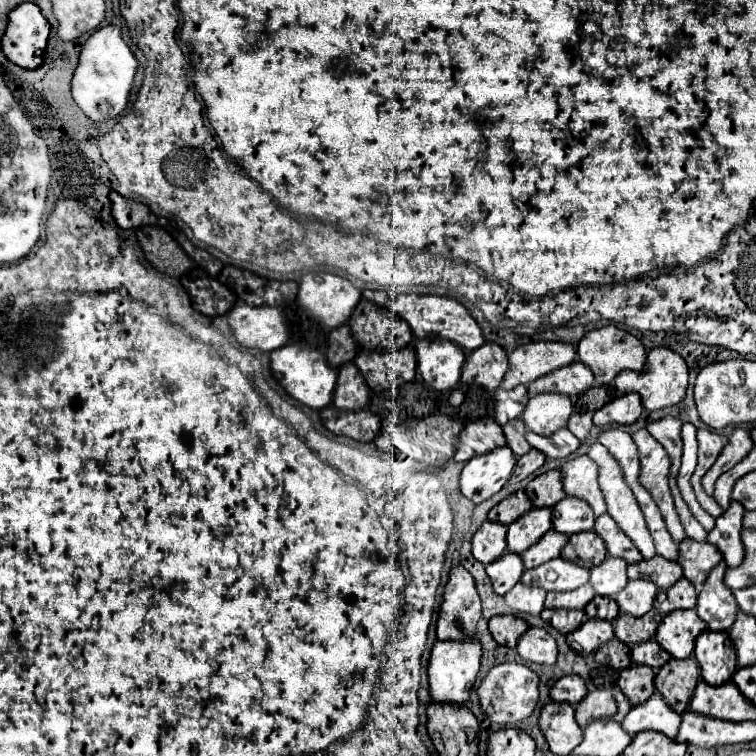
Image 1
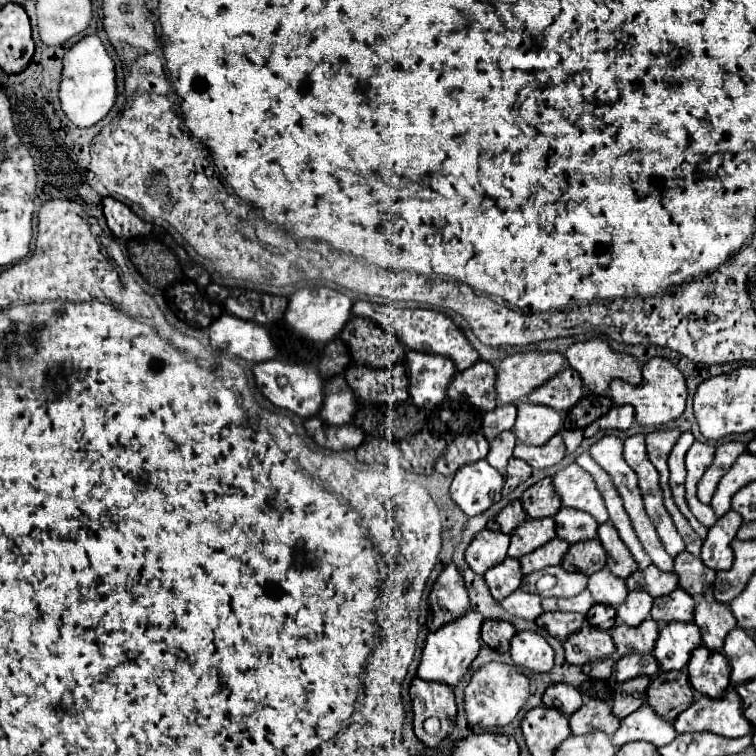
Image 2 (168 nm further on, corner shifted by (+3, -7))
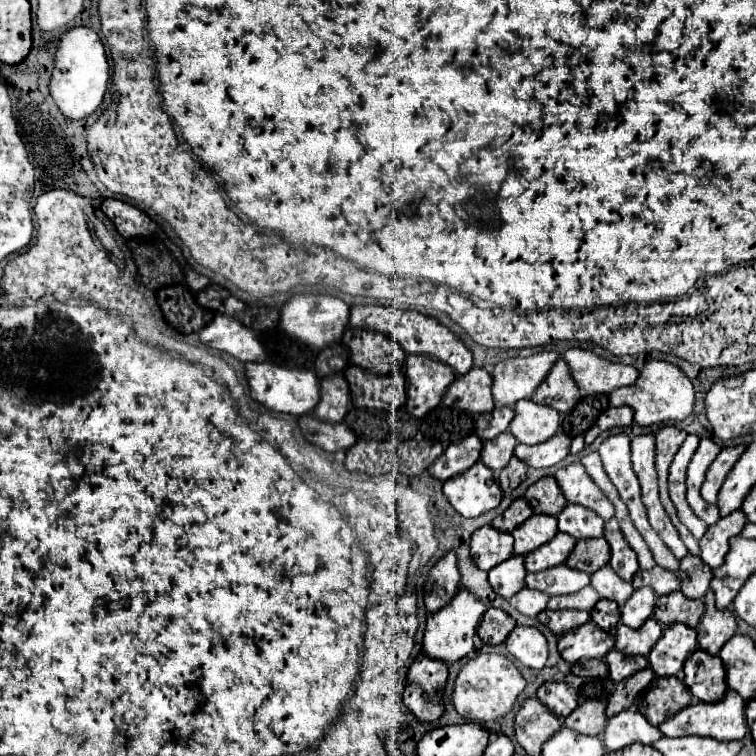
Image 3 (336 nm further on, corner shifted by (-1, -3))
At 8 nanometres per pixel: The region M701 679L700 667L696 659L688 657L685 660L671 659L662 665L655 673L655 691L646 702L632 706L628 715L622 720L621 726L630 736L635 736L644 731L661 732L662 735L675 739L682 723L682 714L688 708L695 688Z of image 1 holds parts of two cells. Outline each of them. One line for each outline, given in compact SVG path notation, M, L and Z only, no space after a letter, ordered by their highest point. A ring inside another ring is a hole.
M671 659L655 673L654 687L677 714L684 714L701 679L696 659Z
M654 691L646 702L632 706L628 715L622 720L621 726L630 736L644 731L655 731L675 739L681 723L682 715L674 712L659 692Z

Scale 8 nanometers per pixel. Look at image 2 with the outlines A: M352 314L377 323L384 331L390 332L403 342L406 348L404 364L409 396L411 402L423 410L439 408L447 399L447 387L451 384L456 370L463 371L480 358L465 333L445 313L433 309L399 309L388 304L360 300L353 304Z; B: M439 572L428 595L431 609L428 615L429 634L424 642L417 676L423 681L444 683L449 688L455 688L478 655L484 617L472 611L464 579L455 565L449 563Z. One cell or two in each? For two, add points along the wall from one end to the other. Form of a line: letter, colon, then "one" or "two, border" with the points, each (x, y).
A: two, border (406, 350), (412, 349), (441, 354), (447, 357), (456, 369)
B: two, border (471, 611), (454, 618), (441, 628), (429, 632)

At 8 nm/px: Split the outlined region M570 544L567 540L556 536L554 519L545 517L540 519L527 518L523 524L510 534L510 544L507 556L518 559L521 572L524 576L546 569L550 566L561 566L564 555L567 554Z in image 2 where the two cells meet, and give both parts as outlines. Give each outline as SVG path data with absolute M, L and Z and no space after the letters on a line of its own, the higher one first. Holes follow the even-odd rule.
M527 518L510 534L507 556L519 560L520 557L535 551L554 537L556 537L556 532L553 518Z
M554 537L551 541L544 543L541 547L535 549L528 555L520 557L518 560L521 566L521 572L524 576L546 569L550 566L561 566L564 555L567 554L570 544L567 540L560 537Z

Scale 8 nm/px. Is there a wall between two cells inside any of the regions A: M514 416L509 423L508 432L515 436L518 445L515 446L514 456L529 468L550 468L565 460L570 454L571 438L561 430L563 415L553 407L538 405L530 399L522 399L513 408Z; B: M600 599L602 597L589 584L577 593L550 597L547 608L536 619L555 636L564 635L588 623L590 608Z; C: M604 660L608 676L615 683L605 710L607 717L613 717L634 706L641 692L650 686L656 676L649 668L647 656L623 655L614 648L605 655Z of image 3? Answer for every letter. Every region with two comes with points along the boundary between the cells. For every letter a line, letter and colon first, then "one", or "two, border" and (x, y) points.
A: two, border (560, 428), (552, 436), (537, 444), (518, 444)
B: two, border (547, 608), (581, 609), (589, 612)
C: two, border (648, 666), (635, 671), (615, 683)

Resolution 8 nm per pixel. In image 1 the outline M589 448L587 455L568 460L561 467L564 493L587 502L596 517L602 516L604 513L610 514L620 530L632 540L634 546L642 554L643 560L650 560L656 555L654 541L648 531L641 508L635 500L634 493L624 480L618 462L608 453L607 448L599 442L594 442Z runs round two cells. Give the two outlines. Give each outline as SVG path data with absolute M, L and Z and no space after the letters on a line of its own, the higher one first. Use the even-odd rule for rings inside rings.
M594 442L589 448L587 456L590 457L599 468L599 488L604 495L607 513L616 521L616 525L620 527L620 530L632 540L634 546L636 546L637 550L642 554L643 560L650 560L650 558L656 555L654 541L648 531L641 508L639 508L639 504L635 500L634 493L632 493L632 490L630 490L624 480L618 462L608 453L607 448L602 446L599 442Z
M587 455L566 461L561 467L564 493L587 502L596 517L607 513L604 495L599 488L599 468Z

